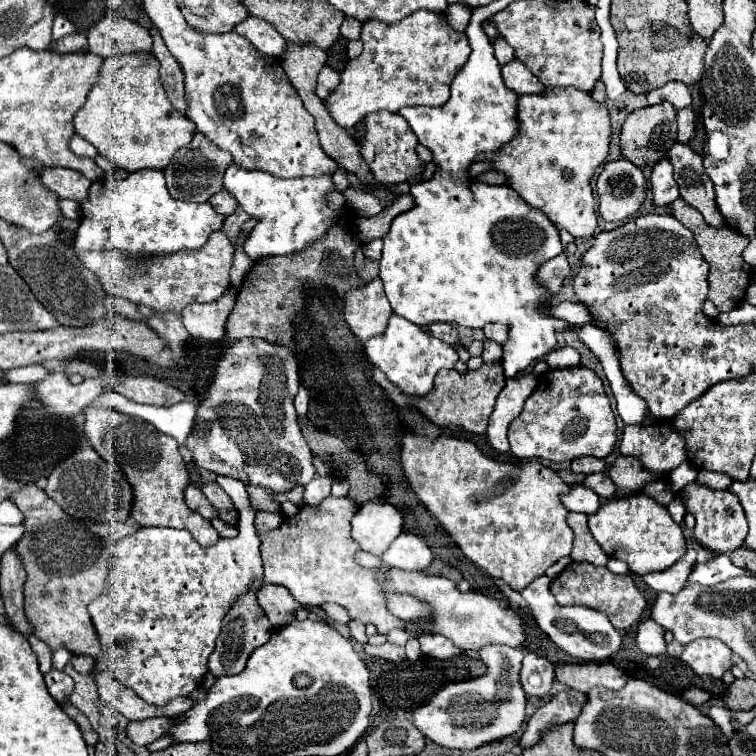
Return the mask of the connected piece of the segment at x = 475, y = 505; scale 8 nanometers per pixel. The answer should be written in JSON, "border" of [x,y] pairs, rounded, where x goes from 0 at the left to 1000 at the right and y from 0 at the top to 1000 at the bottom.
{"border":[[[537,573],[532,618],[553,660],[587,694],[611,731],[680,782],[696,779],[741,737],[754,734],[759,708],[749,692],[751,673],[741,660],[754,644],[714,610],[661,612],[638,602],[616,581],[595,575],[566,581]]]}

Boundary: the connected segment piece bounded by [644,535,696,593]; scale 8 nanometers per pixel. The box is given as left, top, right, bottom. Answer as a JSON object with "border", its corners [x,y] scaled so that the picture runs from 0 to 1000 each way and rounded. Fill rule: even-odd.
{"border":[[[907,708],[907,734],[902,739],[897,739],[897,745],[892,745],[886,753],[881,755],[870,755],[857,758],[852,763],[854,774],[862,776],[865,782],[881,782],[881,784],[897,784],[905,774],[907,766],[915,755],[921,745],[921,724],[918,724],[918,713],[913,708]]]}

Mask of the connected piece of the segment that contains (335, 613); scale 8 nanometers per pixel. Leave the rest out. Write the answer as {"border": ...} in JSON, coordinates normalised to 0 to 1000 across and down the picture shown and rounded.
{"border":[[[431,798],[431,800],[426,800],[426,808],[434,813],[434,819],[439,821],[439,824],[450,824],[450,827],[458,827],[460,821],[463,821],[463,816],[460,816],[460,811],[450,803],[450,800],[442,800],[442,798]]]}

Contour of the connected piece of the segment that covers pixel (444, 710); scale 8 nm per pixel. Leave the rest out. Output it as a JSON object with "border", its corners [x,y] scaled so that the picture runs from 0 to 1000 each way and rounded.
{"border":[[[643,853],[632,864],[646,882],[638,896],[595,903],[579,914],[569,930],[548,940],[548,959],[553,967],[582,988],[624,993],[643,983],[683,972],[693,956],[696,917],[685,898],[693,861],[688,856]]]}

